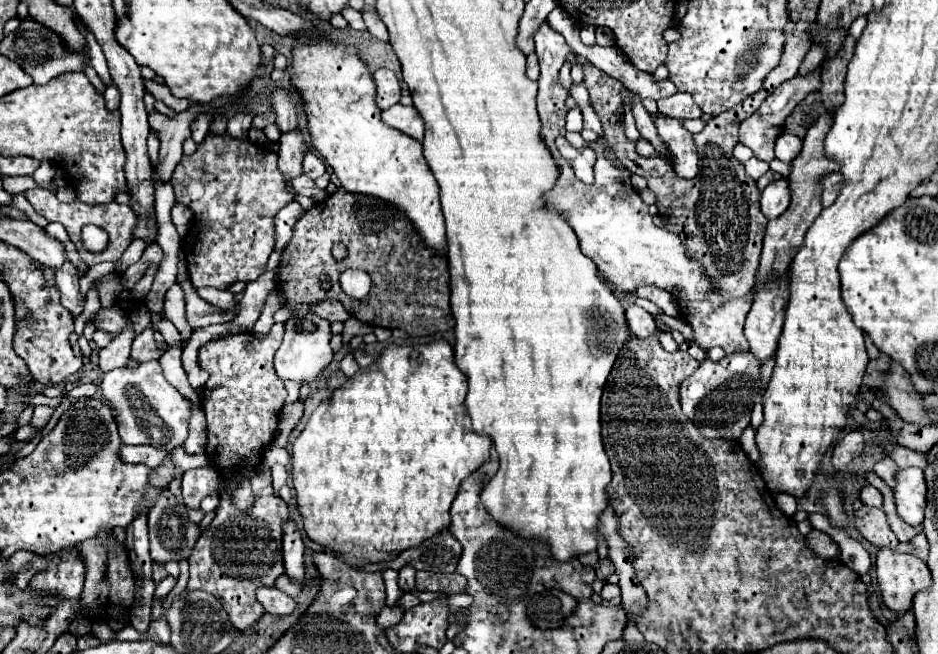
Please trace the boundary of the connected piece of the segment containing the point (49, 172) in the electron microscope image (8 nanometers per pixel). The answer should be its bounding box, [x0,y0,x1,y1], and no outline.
[33,161,55,189]

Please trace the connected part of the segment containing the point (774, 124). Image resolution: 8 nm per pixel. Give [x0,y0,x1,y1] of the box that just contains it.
[739,71,821,161]

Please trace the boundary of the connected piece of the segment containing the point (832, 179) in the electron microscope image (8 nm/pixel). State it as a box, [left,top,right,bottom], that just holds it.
[823,173,845,207]

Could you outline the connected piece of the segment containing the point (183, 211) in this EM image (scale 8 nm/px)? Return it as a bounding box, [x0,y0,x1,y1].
[173,203,193,237]

